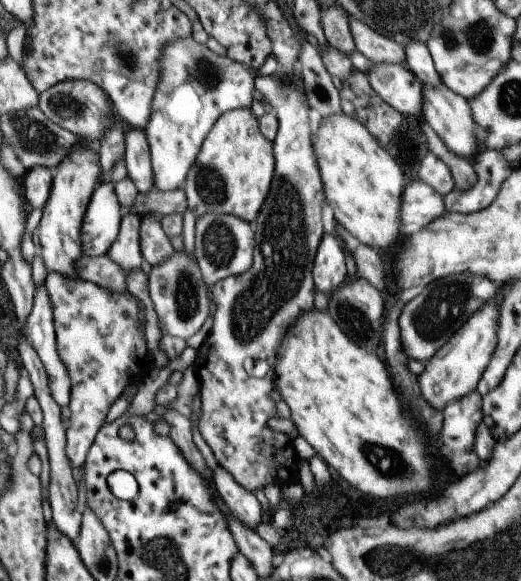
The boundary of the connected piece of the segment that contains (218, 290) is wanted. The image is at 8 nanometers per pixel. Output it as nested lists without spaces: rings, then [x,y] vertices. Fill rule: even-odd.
[[[257,75],[254,78],[254,87],[255,89],[262,93],[264,100],[269,105],[269,108],[274,108],[276,112],[277,120],[277,132],[274,140],[272,140],[272,151],[274,158],[274,176],[272,176],[271,189],[268,190],[266,194],[266,200],[256,220],[252,223],[253,236],[255,243],[255,250],[252,252],[252,266],[250,270],[238,274],[237,276],[228,276],[224,280],[220,280],[214,283],[211,288],[208,290],[210,293],[210,300],[214,302],[214,312],[212,314],[212,326],[208,336],[203,340],[202,344],[196,350],[196,358],[194,362],[190,365],[190,368],[194,370],[196,374],[196,382],[198,382],[198,393],[200,397],[200,417],[198,418],[198,432],[202,439],[206,442],[206,445],[212,450],[214,458],[216,459],[217,465],[226,470],[228,476],[234,478],[234,482],[238,484],[242,489],[248,490],[248,492],[256,492],[257,490],[263,490],[266,485],[278,485],[286,486],[290,483],[298,482],[298,464],[299,458],[294,454],[292,439],[282,432],[278,432],[276,428],[270,428],[266,426],[266,422],[270,418],[276,418],[276,404],[270,398],[270,392],[274,390],[274,364],[276,364],[276,348],[280,346],[280,340],[288,334],[290,326],[294,326],[294,320],[298,318],[300,312],[308,312],[313,308],[313,293],[315,289],[312,279],[312,266],[314,256],[316,254],[316,248],[320,244],[320,240],[324,234],[322,229],[321,222],[321,208],[322,204],[323,189],[321,184],[321,179],[319,178],[319,171],[317,170],[316,160],[314,157],[313,149],[311,148],[311,133],[308,125],[308,111],[309,106],[306,102],[306,96],[302,89],[295,89],[292,84],[282,84],[278,82],[278,78],[274,75],[269,76],[259,76]],[[256,362],[266,362],[268,365],[268,372],[264,378],[254,378],[250,376],[249,371],[251,367],[256,364]]]

